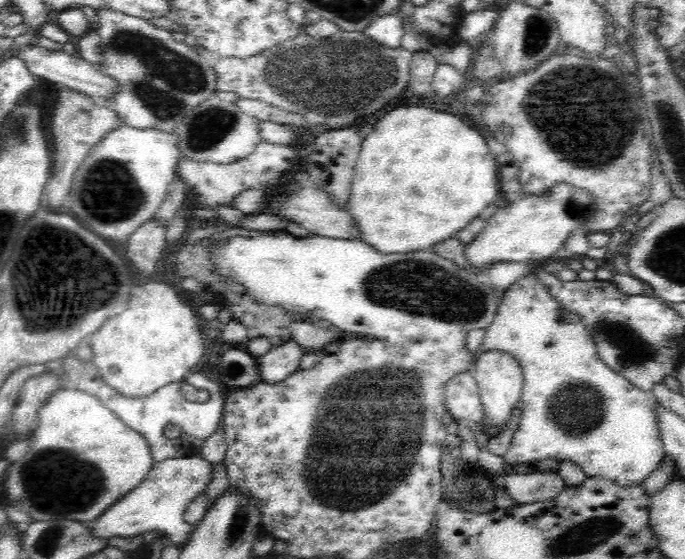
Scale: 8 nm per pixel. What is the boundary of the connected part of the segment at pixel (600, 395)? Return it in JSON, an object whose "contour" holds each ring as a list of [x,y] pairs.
{"contour":[[[532,264],[532,272],[520,278],[504,294],[504,302],[498,306],[496,318],[492,326],[486,328],[486,338],[474,354],[480,356],[482,352],[488,350],[508,352],[520,362],[524,372],[524,390],[522,390],[524,412],[520,416],[514,440],[508,452],[504,454],[504,460],[510,464],[510,468],[522,462],[528,464],[546,458],[554,458],[558,462],[572,460],[590,478],[614,480],[616,484],[622,484],[626,488],[640,486],[644,480],[648,480],[648,476],[652,476],[660,468],[660,462],[668,456],[656,420],[656,408],[660,406],[660,402],[652,392],[636,388],[632,382],[616,374],[612,368],[604,364],[604,360],[598,358],[596,342],[592,340],[588,326],[580,320],[578,314],[562,308],[544,290],[544,286],[538,280],[540,270],[542,268]]]}

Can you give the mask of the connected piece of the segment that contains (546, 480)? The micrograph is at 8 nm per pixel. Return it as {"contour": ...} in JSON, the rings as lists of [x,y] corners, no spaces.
{"contour":[[[508,470],[504,472],[504,476],[494,478],[492,484],[496,488],[504,488],[506,494],[518,504],[552,500],[568,486],[556,470],[548,470],[548,472],[534,470],[530,474],[518,474],[514,470]]]}

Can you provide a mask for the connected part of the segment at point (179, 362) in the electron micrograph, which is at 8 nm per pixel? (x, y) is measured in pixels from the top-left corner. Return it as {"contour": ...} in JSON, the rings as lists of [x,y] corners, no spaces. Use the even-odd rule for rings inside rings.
{"contour":[[[148,282],[144,292],[140,296],[134,296],[126,306],[126,310],[110,318],[96,334],[90,336],[88,346],[94,352],[94,358],[90,358],[90,362],[98,368],[104,382],[116,388],[122,396],[130,396],[130,398],[150,396],[152,392],[168,384],[176,384],[178,380],[184,380],[192,370],[198,370],[202,366],[204,350],[206,350],[206,336],[202,332],[204,328],[198,308],[184,304],[178,292],[168,284]]]}

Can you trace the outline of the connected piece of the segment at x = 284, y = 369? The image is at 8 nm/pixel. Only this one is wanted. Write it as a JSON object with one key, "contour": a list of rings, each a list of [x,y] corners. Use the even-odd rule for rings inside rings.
{"contour":[[[290,340],[280,348],[270,348],[264,356],[258,356],[260,362],[260,382],[282,382],[294,372],[300,370],[300,360],[306,354],[306,350]]]}

